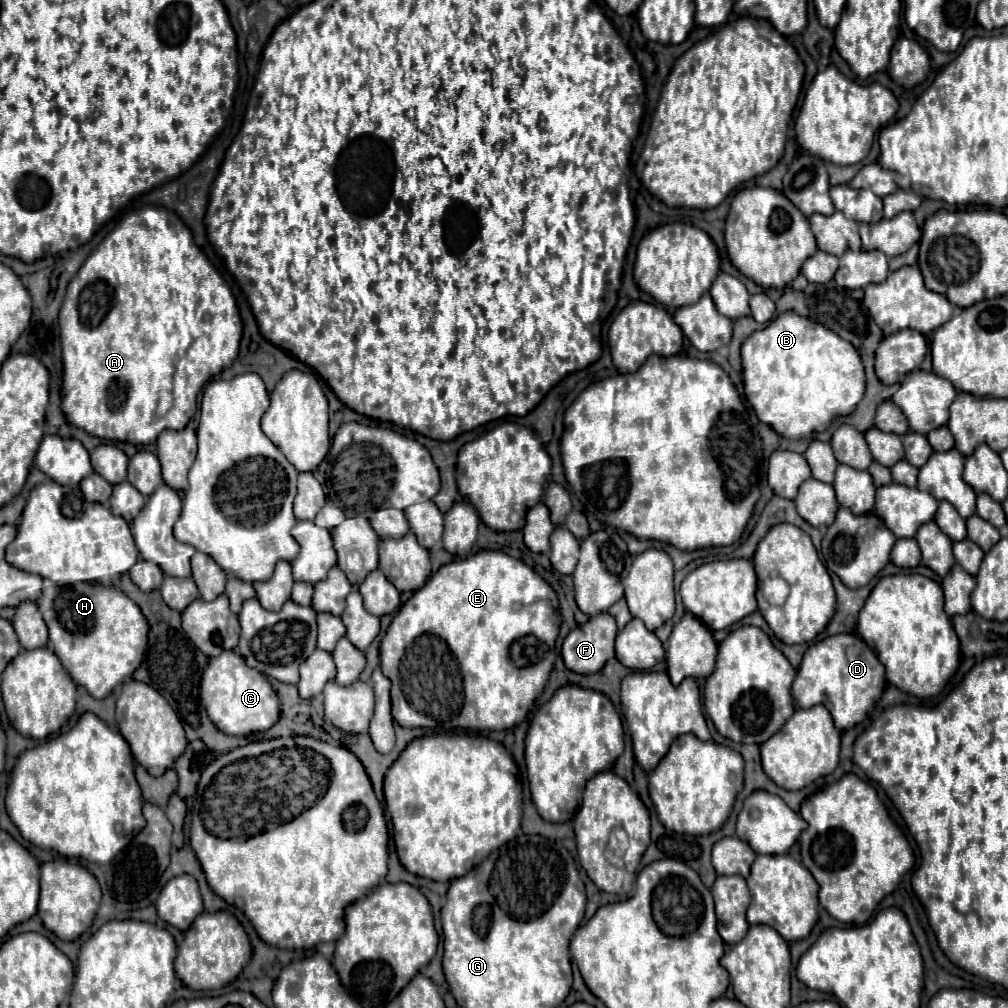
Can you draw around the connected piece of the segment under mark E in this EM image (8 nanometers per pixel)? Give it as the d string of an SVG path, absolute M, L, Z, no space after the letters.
M478 551L472 557L454 559L448 565L442 565L422 589L418 589L396 613L396 617L390 623L390 629L386 631L382 643L380 643L380 659L382 659L382 671L392 681L392 715L402 727L426 727L426 729L440 729L440 731L452 731L452 729L472 729L472 731L502 731L518 725L520 721L526 723L526 733L529 721L524 721L528 709L532 707L534 699L538 697L540 689L544 689L548 675L554 665L554 641L558 637L558 595L556 591L524 561L510 557L502 551Z

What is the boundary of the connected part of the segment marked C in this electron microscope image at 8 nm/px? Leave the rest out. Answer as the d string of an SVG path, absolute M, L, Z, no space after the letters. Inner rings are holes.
M228 649L228 653L220 653L220 657L210 657L200 681L200 699L212 723L228 735L266 731L278 721L280 713L278 695L266 677L260 671L248 667L244 657L232 649Z

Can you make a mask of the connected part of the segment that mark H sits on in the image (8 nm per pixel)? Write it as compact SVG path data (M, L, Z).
M46 583L36 601L50 631L50 645L70 677L86 687L92 697L106 697L142 663L148 623L140 607L116 587L102 583L76 583L60 587Z

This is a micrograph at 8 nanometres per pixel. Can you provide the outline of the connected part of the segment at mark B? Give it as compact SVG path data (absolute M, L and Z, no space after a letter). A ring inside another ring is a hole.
M782 313L742 345L742 377L758 419L786 439L824 431L838 415L850 415L864 395L864 367L852 343L798 313Z

